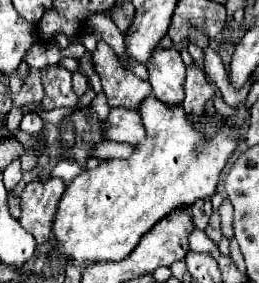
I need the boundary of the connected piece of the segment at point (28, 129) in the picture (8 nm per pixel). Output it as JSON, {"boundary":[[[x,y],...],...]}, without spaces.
{"boundary":[[[27,112],[27,114],[23,116],[23,120],[21,120],[19,130],[25,132],[25,134],[29,134],[31,138],[39,140],[39,138],[41,138],[41,132],[43,132],[43,120],[41,120],[39,114],[35,114],[35,112]]]}

